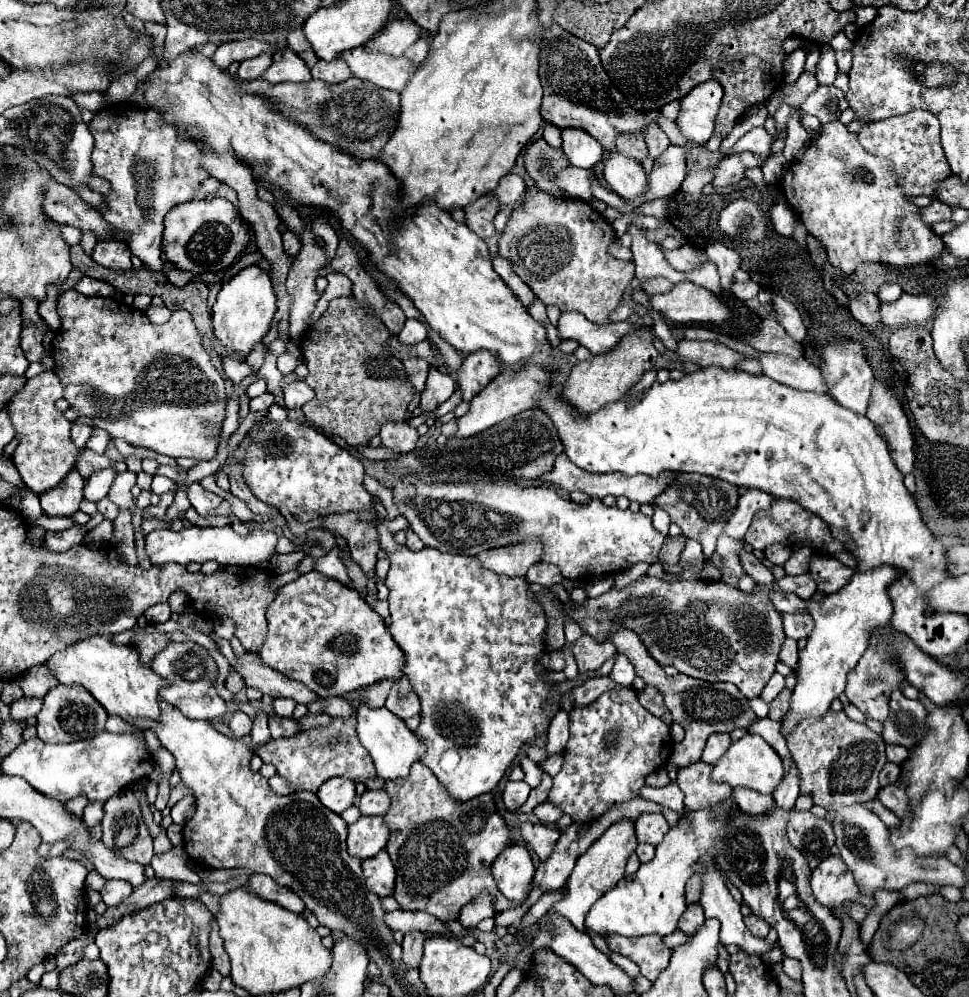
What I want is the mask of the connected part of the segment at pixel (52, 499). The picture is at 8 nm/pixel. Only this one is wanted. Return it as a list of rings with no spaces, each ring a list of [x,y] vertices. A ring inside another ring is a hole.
[[[72,469],[60,485],[40,495],[44,513],[46,515],[66,515],[66,517],[76,513],[80,501],[84,499],[82,487],[84,487],[84,479],[78,475],[78,469]]]

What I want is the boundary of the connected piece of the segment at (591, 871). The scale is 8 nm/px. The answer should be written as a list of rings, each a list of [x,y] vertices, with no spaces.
[[[620,819],[614,825],[610,825],[604,835],[600,839],[596,839],[590,849],[578,857],[576,867],[566,883],[566,895],[562,897],[560,903],[556,903],[552,907],[550,913],[558,913],[562,917],[566,917],[578,931],[584,929],[584,917],[590,911],[590,907],[594,905],[594,901],[598,897],[602,897],[602,893],[606,893],[614,883],[618,883],[624,877],[624,867],[628,857],[634,853],[638,841],[636,841],[636,829],[634,829],[634,821],[630,819]]]

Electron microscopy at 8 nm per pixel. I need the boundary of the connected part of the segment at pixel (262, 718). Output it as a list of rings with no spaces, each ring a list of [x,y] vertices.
[[[256,713],[254,717],[254,727],[250,733],[254,745],[262,745],[266,743],[266,739],[270,739],[270,731],[268,731],[268,715],[266,713]]]

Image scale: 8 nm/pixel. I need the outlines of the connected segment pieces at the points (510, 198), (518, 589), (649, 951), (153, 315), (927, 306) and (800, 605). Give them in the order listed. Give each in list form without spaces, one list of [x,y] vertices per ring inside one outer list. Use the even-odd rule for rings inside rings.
[[[508,173],[500,179],[500,185],[490,192],[491,195],[496,195],[500,205],[508,205],[508,203],[514,203],[516,199],[520,199],[526,191],[526,183],[520,175],[516,173]]]
[[[382,519],[376,523],[380,547],[390,551],[386,587],[390,589],[388,603],[392,625],[388,629],[406,655],[404,675],[408,675],[422,701],[422,721],[416,735],[424,741],[426,753],[420,761],[432,769],[450,797],[456,801],[470,801],[490,793],[504,777],[522,745],[550,725],[552,717],[544,713],[544,703],[554,685],[542,679],[544,667],[538,663],[538,655],[544,651],[544,611],[524,577],[510,579],[490,573],[478,565],[476,557],[440,553],[430,547],[414,553],[394,543]]]
[[[608,933],[604,939],[614,953],[620,953],[632,959],[648,981],[656,981],[656,977],[668,967],[668,961],[672,957],[672,949],[664,945],[662,935],[622,937],[622,935]]]
[[[148,305],[146,309],[144,309],[144,313],[146,313],[146,317],[152,321],[152,323],[166,323],[168,319],[170,319],[170,311],[162,305],[162,307],[158,307],[158,305]]]
[[[902,293],[902,297],[892,301],[892,303],[880,303],[880,321],[886,327],[900,327],[900,325],[908,325],[908,323],[924,325],[932,315],[934,315],[934,299],[926,297],[926,295]]]
[[[770,589],[770,599],[774,603],[774,607],[780,611],[780,613],[794,613],[798,609],[806,609],[806,603],[798,597],[798,595],[792,595],[792,593],[784,593],[780,589]]]

